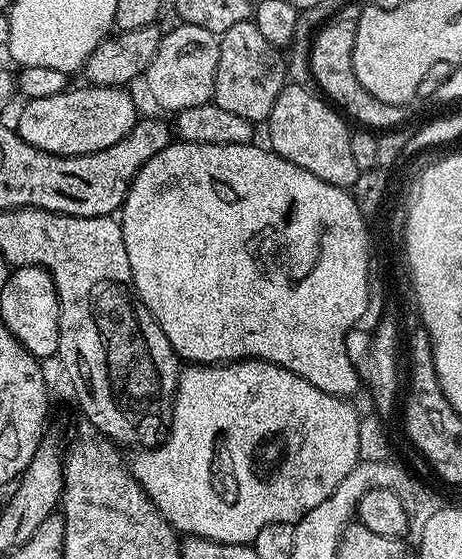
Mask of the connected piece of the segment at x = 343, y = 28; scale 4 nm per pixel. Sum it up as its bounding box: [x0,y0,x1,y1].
[310,16,411,131]

